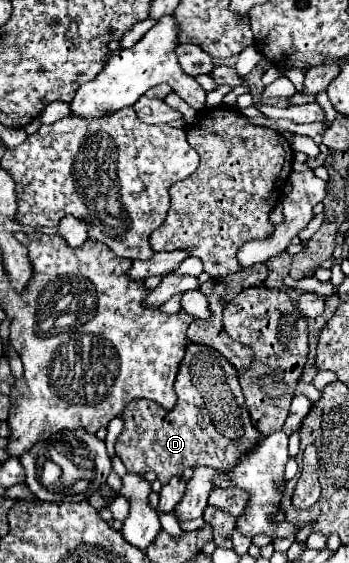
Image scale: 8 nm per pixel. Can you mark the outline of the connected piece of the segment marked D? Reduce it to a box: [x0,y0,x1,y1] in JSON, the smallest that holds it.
[115,345,261,485]

